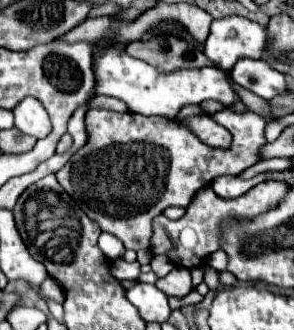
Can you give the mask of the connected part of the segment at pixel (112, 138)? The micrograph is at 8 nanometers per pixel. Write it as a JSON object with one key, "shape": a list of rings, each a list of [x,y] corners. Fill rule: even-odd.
{"shape":[[[230,107],[214,113],[214,119],[224,125],[232,133],[232,145],[228,149],[216,149],[204,145],[196,135],[188,133],[188,129],[166,117],[146,117],[138,113],[116,113],[106,109],[90,109],[86,117],[88,141],[80,147],[68,163],[56,173],[58,183],[64,191],[78,203],[78,207],[100,225],[102,231],[116,235],[126,249],[146,249],[152,237],[152,219],[160,215],[166,207],[186,207],[194,193],[206,185],[210,185],[220,175],[238,175],[246,167],[258,161],[258,151],[266,143],[264,127],[266,121],[254,111],[236,113]]]}

